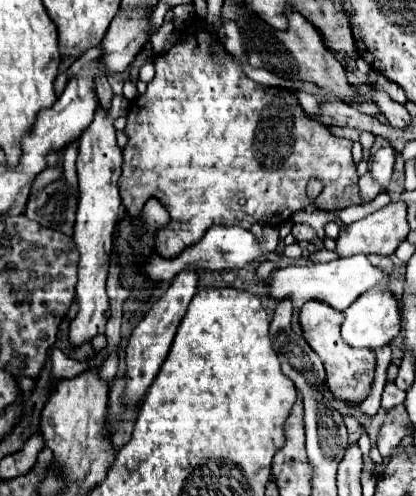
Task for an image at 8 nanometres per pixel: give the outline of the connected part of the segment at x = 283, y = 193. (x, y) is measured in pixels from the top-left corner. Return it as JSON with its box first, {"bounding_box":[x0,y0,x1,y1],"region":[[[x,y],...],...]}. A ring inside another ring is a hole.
{"bounding_box":[119,20,363,258],"region":[[[201,20],[199,22],[199,28],[195,32],[187,30],[185,32],[185,40],[177,42],[169,52],[161,54],[159,58],[155,58],[155,78],[147,84],[147,92],[143,96],[139,96],[131,108],[129,108],[129,114],[127,114],[127,126],[125,126],[125,134],[129,138],[127,146],[123,148],[123,172],[121,172],[121,178],[119,178],[119,190],[123,192],[123,206],[127,208],[127,214],[131,218],[137,218],[143,210],[143,204],[147,198],[157,198],[169,212],[171,220],[167,226],[163,226],[161,230],[157,230],[155,238],[157,238],[157,254],[163,256],[163,258],[173,258],[177,254],[181,254],[181,250],[193,246],[193,242],[199,242],[203,238],[203,234],[215,226],[215,224],[225,224],[225,226],[241,226],[245,230],[251,230],[253,224],[261,224],[261,226],[277,226],[281,224],[283,220],[289,220],[293,212],[297,210],[303,210],[311,204],[311,200],[307,198],[305,194],[305,186],[309,182],[311,176],[319,178],[325,186],[325,190],[315,198],[315,206],[319,210],[325,210],[325,212],[335,212],[335,210],[343,210],[347,206],[355,206],[355,204],[363,204],[363,198],[359,194],[359,186],[357,186],[357,164],[353,162],[351,158],[351,146],[353,142],[351,140],[345,140],[345,138],[337,138],[333,136],[327,126],[323,126],[321,122],[315,122],[315,120],[309,120],[305,118],[303,114],[303,108],[299,106],[297,98],[283,90],[283,88],[271,88],[271,86],[259,86],[257,82],[249,80],[245,76],[245,72],[241,70],[241,64],[229,54],[225,58],[225,62],[219,60],[219,56],[213,52],[213,36],[211,32],[205,28],[205,24]],[[255,132],[257,132],[257,142],[261,142],[263,146],[263,164],[259,160],[259,148],[257,148],[257,158],[255,158]]]}

